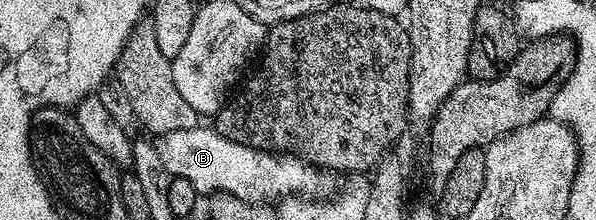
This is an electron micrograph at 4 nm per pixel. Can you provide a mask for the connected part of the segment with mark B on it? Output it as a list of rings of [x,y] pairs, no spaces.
[[[213,126],[171,130],[158,135],[155,143],[159,150],[159,159],[163,162],[163,166],[167,166],[170,177],[187,178],[187,182],[191,182],[191,186],[195,186],[198,194],[225,192],[228,196],[243,198],[253,204],[263,204],[277,202],[286,197],[319,198],[322,197],[319,195],[329,188],[331,176],[328,171],[308,164],[307,161],[301,160],[297,156],[260,152],[257,148],[248,148],[239,142],[231,142],[231,138],[223,138],[218,134],[216,127]]]

